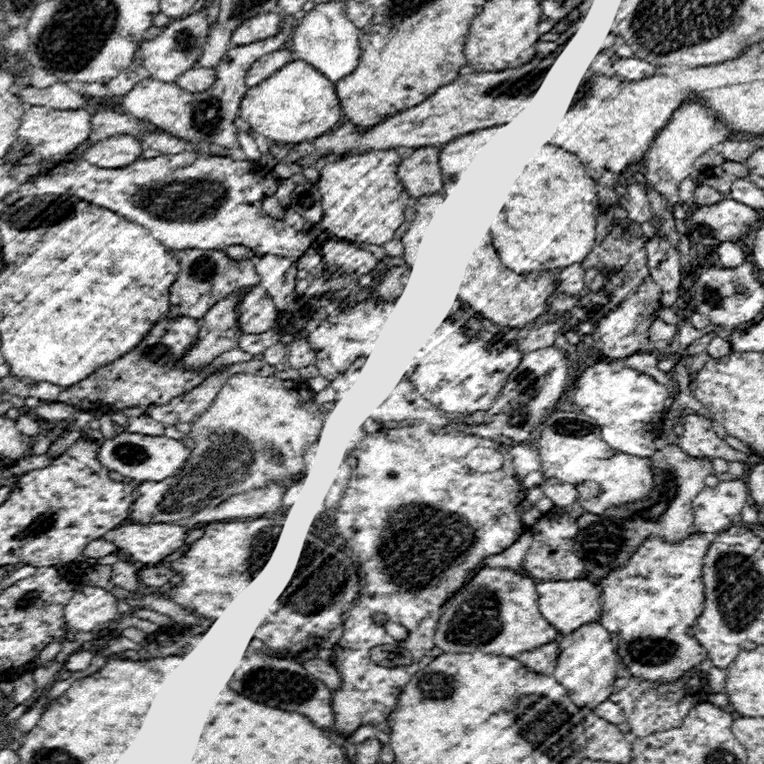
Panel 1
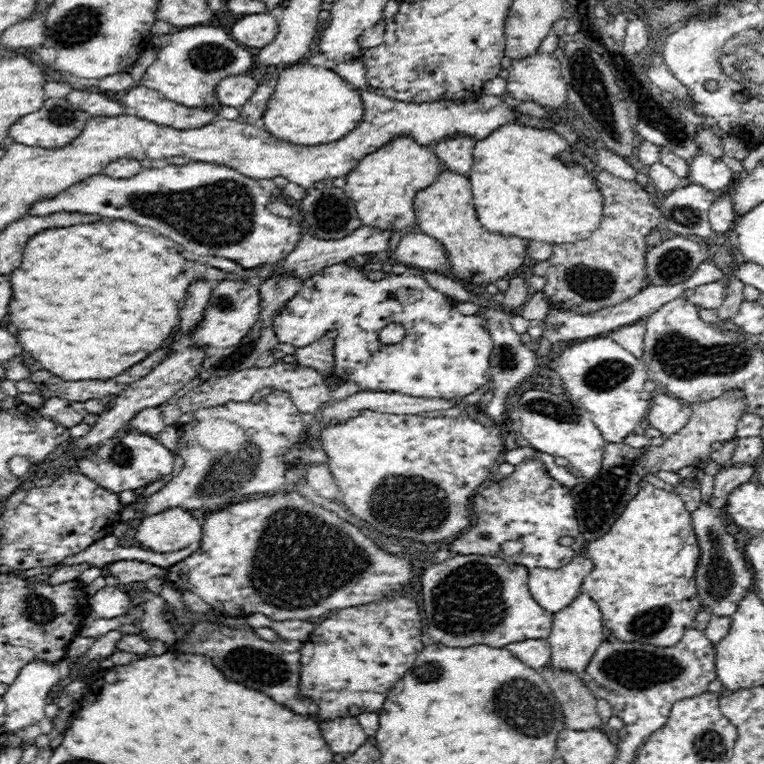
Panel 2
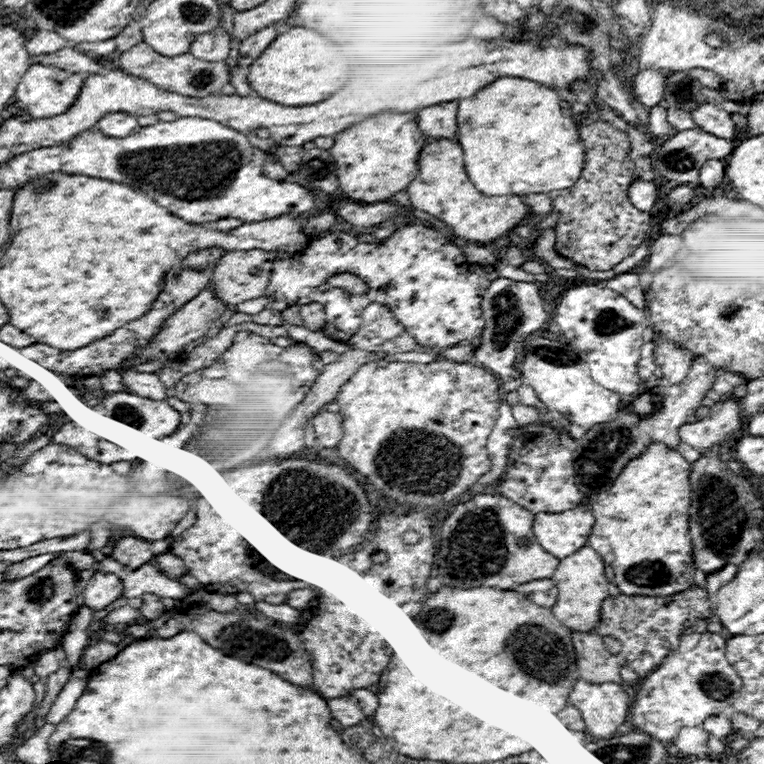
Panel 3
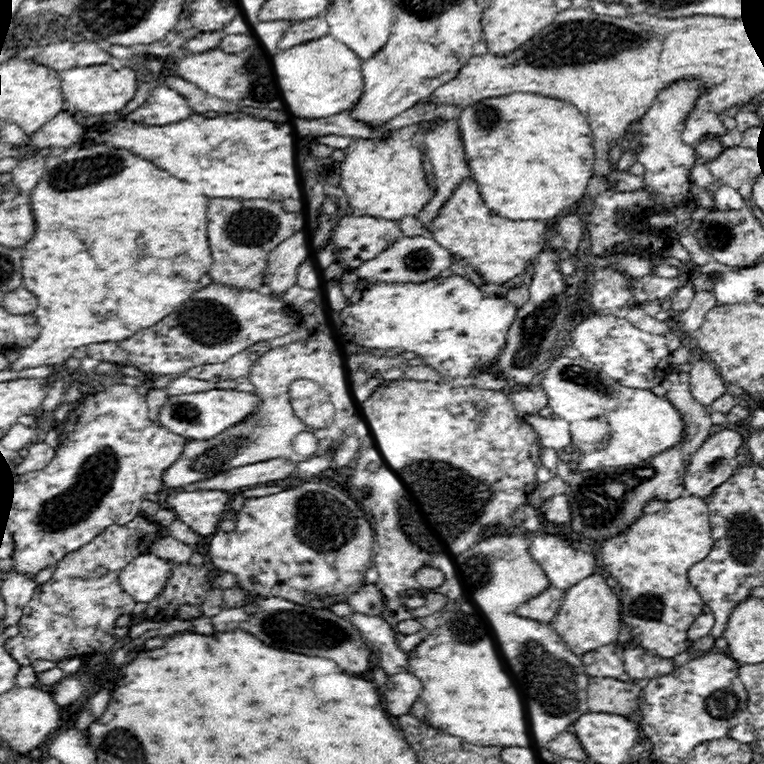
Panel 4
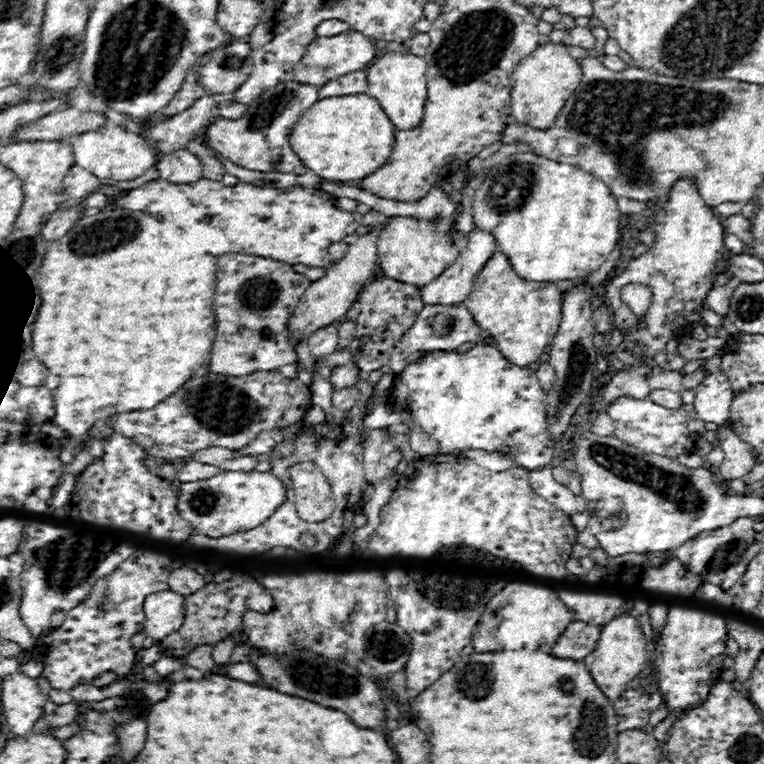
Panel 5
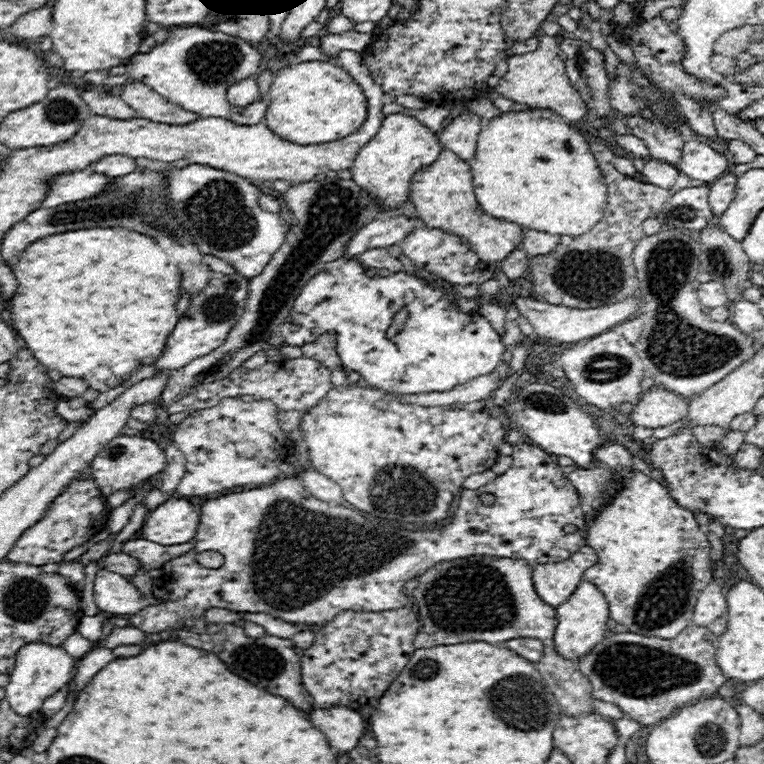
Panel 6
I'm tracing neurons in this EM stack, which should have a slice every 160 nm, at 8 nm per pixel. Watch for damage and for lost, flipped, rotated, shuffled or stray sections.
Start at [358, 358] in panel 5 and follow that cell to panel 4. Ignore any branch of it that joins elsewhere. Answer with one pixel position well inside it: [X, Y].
[358, 241]

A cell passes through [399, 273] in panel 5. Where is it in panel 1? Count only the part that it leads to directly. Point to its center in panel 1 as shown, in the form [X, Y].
[363, 201]

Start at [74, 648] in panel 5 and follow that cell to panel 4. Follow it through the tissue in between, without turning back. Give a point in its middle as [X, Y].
[74, 614]

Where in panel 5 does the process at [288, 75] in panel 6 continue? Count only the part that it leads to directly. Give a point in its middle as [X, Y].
[344, 138]

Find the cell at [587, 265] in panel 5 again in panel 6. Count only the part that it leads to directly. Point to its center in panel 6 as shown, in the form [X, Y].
[529, 168]

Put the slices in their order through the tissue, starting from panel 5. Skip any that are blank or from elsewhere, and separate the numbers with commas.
5, 4, 1, 3, 2, 6

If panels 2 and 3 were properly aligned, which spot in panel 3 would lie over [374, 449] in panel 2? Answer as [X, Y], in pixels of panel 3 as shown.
[376, 395]

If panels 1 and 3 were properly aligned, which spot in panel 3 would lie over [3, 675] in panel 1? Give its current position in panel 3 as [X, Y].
[30, 671]

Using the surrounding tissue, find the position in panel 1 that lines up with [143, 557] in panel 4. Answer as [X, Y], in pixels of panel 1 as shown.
[91, 593]

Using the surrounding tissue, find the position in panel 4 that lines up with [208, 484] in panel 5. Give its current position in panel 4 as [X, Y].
[203, 399]

